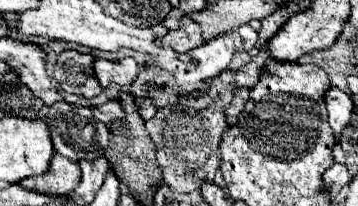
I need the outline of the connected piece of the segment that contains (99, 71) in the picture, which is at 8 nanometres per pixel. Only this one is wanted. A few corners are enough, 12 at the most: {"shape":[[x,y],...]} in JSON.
{"shape":[[94,61],[94,75],[104,89],[110,83],[132,85],[138,63]]}

